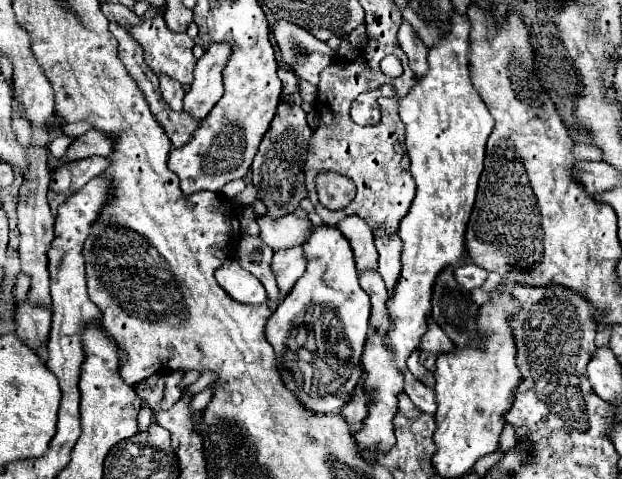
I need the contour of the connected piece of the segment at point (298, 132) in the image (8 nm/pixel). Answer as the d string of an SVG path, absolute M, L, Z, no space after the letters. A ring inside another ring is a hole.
M281 67L277 71L279 79L283 81L283 93L281 101L277 107L277 113L271 121L269 131L265 133L259 151L253 159L251 165L251 175L253 175L253 185L257 187L259 199L267 207L267 217L269 219L281 219L287 213L295 211L299 203L307 197L305 191L305 159L307 159L307 147L311 139L311 127L307 125L305 111L301 109L301 95L299 95L299 79L287 69Z

